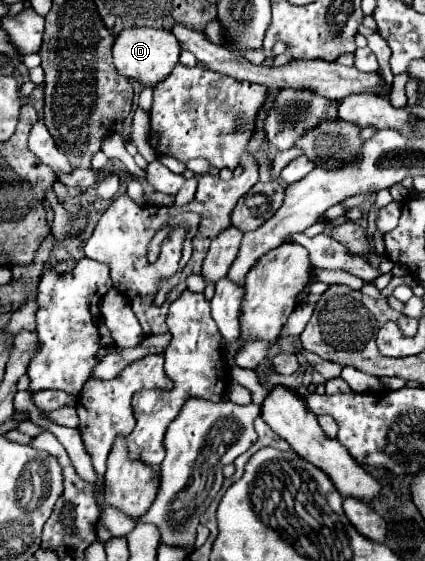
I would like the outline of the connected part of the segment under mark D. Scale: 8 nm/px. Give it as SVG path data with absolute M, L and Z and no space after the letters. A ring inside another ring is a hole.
M130 28L120 32L120 38L116 38L114 48L114 64L116 70L126 76L132 78L136 82L140 82L142 86L150 86L154 88L158 82L162 82L178 64L178 56L180 56L180 44L176 40L176 36L168 30L156 30L156 28Z

